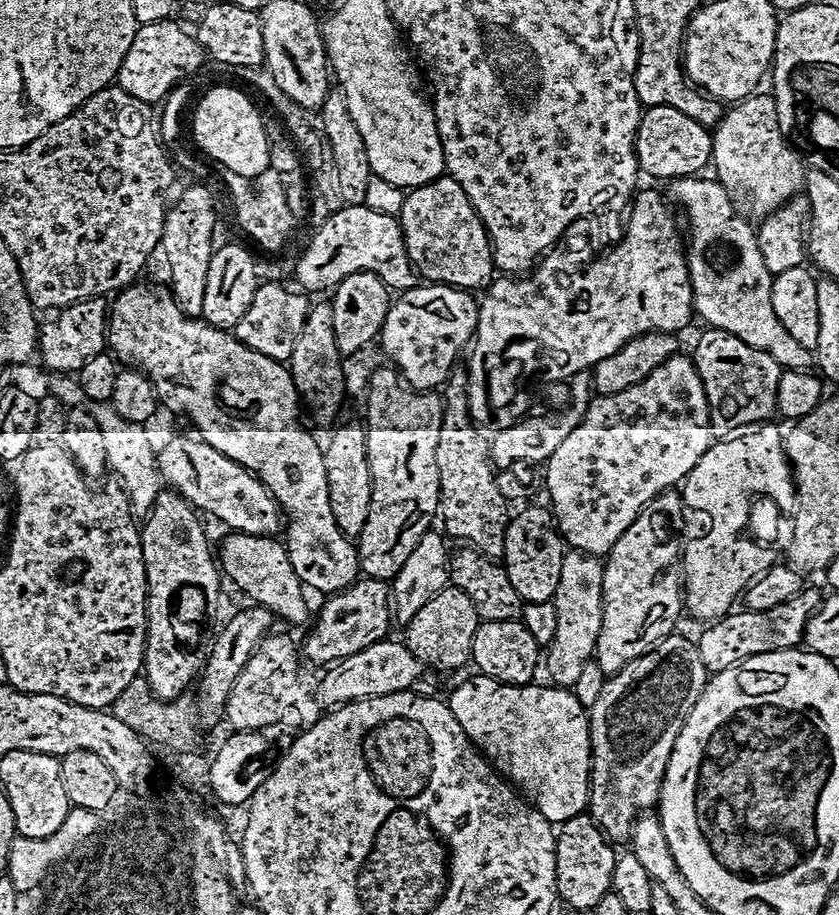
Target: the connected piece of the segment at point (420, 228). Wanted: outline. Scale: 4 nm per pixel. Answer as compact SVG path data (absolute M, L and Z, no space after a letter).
M445 174L411 189L405 195L398 219L404 231L408 257L425 281L480 290L493 279L492 243L488 241L488 231L470 198L466 198L466 190L458 186L453 176Z

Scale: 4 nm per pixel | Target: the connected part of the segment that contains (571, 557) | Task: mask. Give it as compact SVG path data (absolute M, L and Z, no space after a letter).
M575 550L563 558L562 574L552 603L558 614L558 627L544 656L544 666L550 670L551 681L557 687L572 688L596 651L604 610L604 564L595 556Z

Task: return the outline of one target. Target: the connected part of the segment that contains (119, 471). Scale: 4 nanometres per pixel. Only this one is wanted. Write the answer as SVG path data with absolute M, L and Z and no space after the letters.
M92 402L87 405L88 412L98 424L106 445L107 467L116 471L115 479L119 481L132 504L133 513L147 514L151 512L162 491L162 479L157 464L157 445L152 445L148 437L148 428L143 424L127 421L116 413L111 403Z

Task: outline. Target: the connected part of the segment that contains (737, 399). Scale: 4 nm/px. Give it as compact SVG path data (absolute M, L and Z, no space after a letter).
M709 327L704 331L708 332L702 333L696 340L694 363L702 378L713 437L727 438L771 421L777 415L780 364L768 352L742 342L742 338L726 330Z

